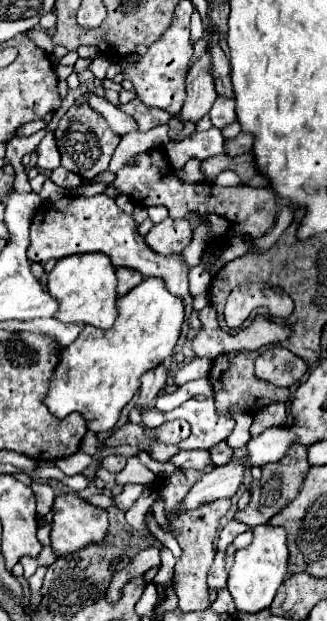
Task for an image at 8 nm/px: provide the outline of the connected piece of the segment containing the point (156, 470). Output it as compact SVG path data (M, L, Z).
M139 450L135 456L141 460L141 464L145 464L145 466L157 476L170 476L177 471L177 467L170 462L161 463L155 461L147 452L141 452L141 450Z

